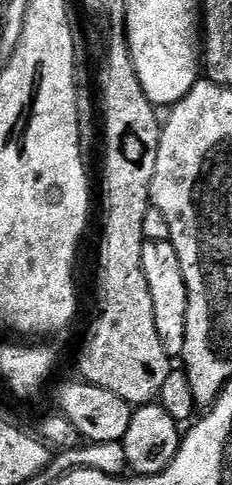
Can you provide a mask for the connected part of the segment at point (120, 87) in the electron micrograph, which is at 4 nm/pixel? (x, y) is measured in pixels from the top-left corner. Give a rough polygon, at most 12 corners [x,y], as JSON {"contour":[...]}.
{"contour":[[104,53],[98,318],[81,380],[148,405],[172,358],[144,279],[162,134],[118,53]]}

